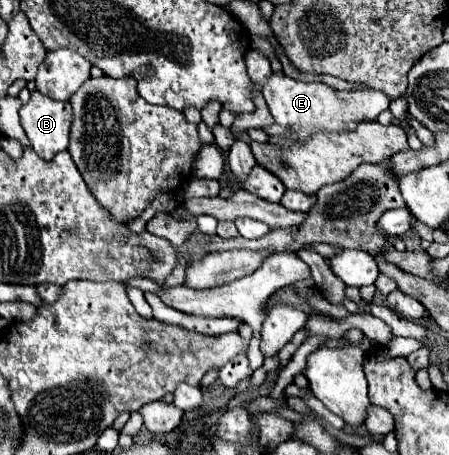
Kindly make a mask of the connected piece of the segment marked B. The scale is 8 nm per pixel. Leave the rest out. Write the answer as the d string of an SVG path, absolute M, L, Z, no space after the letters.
M38 91L20 109L20 121L32 149L46 161L68 149L72 107L68 101L54 101Z

